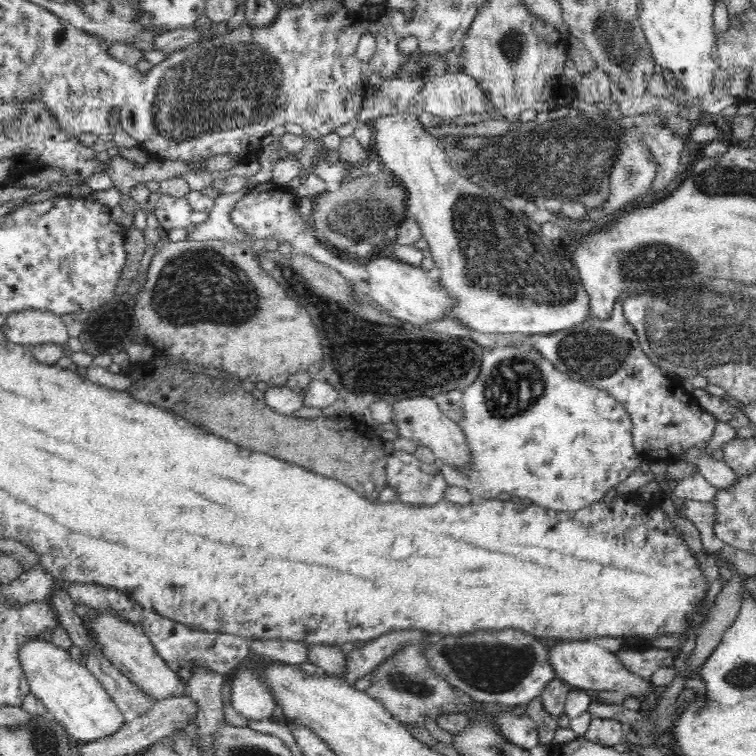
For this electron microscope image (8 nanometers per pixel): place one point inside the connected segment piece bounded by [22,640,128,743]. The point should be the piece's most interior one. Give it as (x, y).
(71, 693)

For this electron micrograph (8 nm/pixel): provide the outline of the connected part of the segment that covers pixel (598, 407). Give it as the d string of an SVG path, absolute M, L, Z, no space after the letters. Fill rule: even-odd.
M498 348L485 352L480 376L462 391L462 416L456 423L465 437L468 461L444 464L440 468L447 486L463 488L470 496L483 499L496 499L502 492L508 492L546 508L576 510L601 500L642 461L648 461L632 447L630 415L612 396L567 378L556 365L536 356L532 348Z

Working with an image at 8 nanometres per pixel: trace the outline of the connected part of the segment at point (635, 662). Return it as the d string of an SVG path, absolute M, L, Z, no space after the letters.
M622 649L616 653L621 659L622 664L635 672L638 676L651 680L652 674L660 668L660 666L673 666L674 657L668 649Z

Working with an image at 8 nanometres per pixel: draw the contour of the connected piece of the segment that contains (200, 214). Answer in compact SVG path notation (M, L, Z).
M162 193L154 204L154 212L161 226L166 230L187 228L190 224L200 224L208 218L208 211L192 208L186 197L170 196Z

